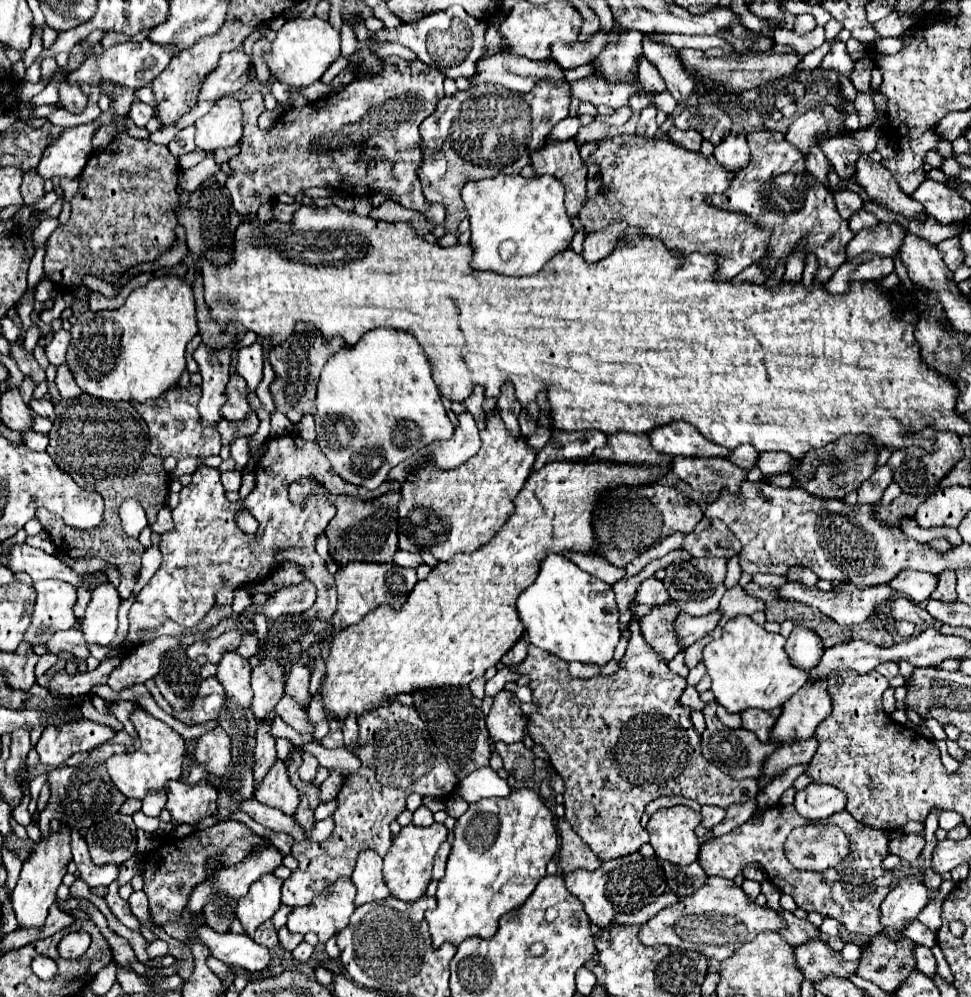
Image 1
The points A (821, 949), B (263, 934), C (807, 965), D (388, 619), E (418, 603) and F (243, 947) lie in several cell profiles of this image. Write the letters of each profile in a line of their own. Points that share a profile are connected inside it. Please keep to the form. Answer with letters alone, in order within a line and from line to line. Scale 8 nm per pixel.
A C
B
D E
F

